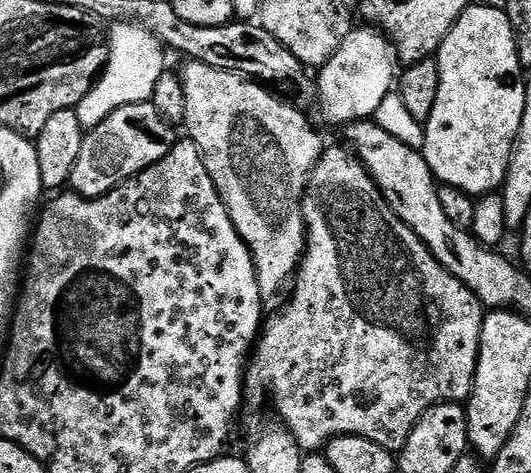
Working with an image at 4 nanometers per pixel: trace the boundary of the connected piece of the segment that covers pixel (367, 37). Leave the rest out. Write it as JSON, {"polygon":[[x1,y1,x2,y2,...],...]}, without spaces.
{"polygon":[[359,26,354,27,350,34,346,36,345,40,338,48,337,53,334,54,333,58,329,60,327,64,324,64,322,68,318,69,317,76,319,76,318,80,315,80,315,90,317,86,317,90,319,92,319,102,321,104,321,114,322,116,328,120,331,124,340,124,340,126,346,126,350,123,355,123,356,120,366,120,374,117,375,112,380,111,383,108,384,98,388,95,395,84,395,77,397,74,397,68,395,72,395,64,397,65,397,60,394,55,394,51,392,45,388,42,386,36,379,32,378,29,375,29,371,26,362,26,363,28,359,28]]}

